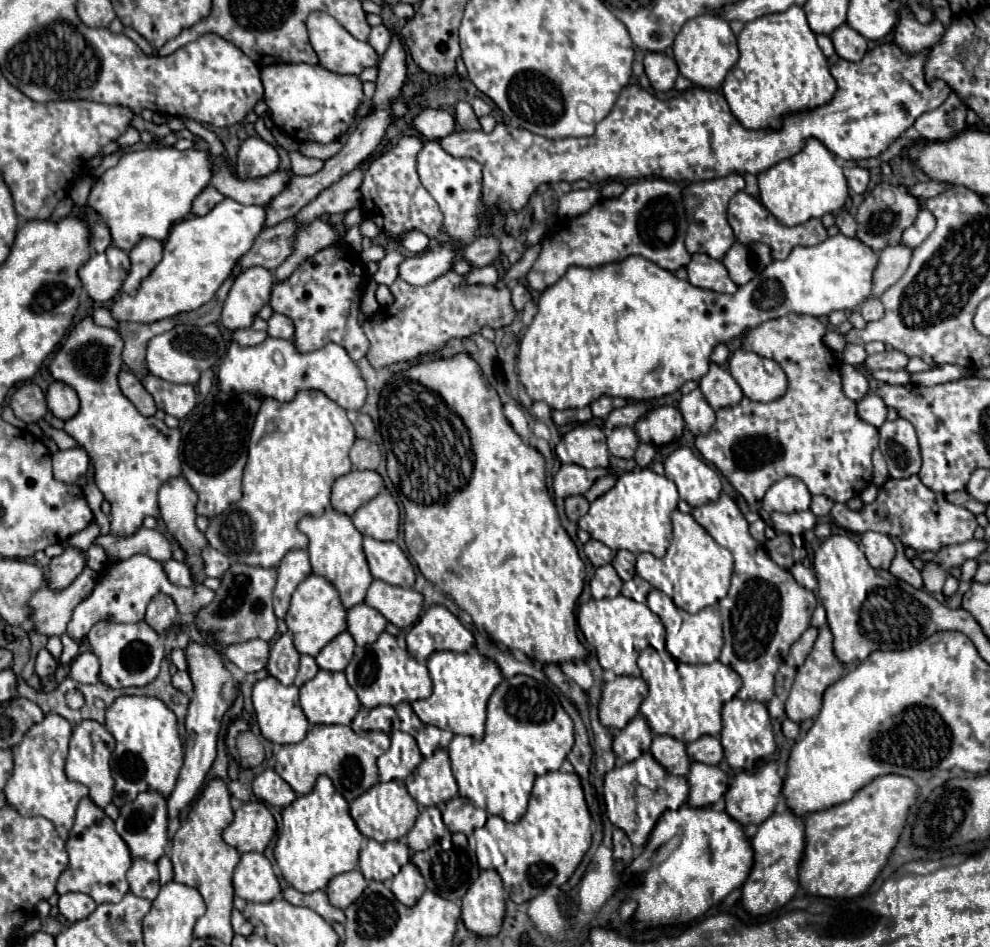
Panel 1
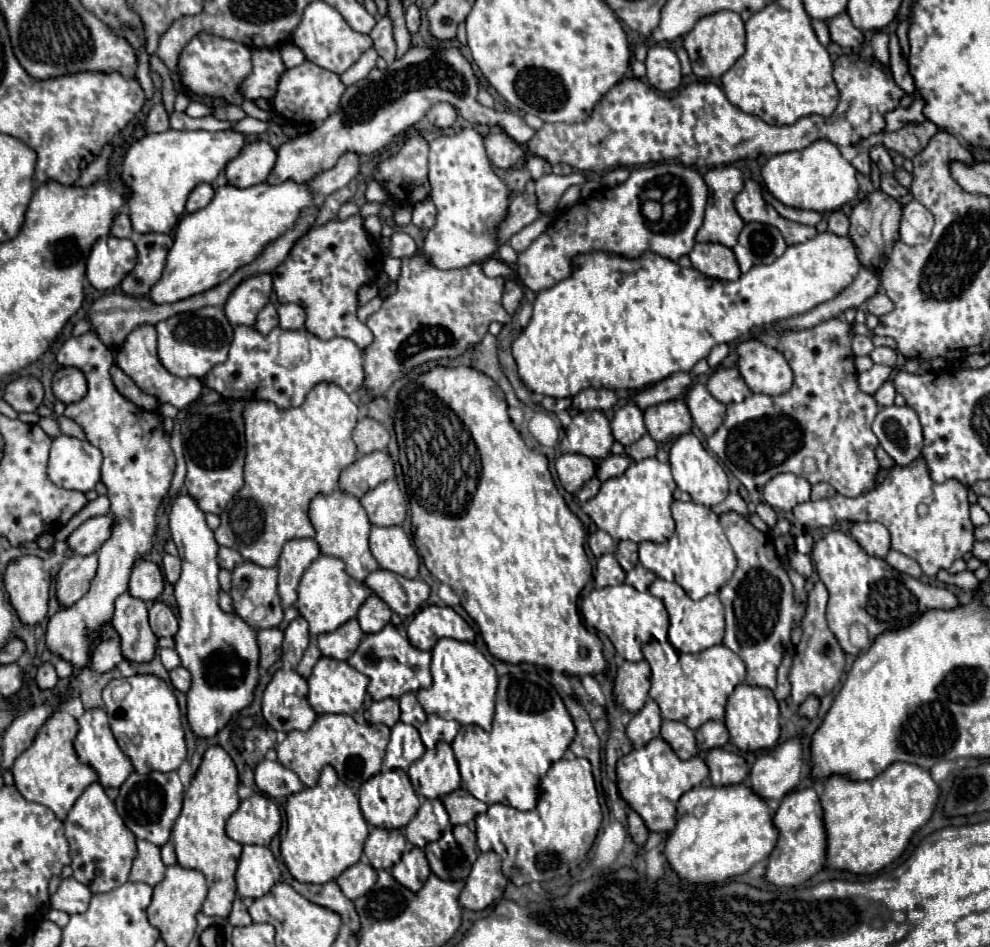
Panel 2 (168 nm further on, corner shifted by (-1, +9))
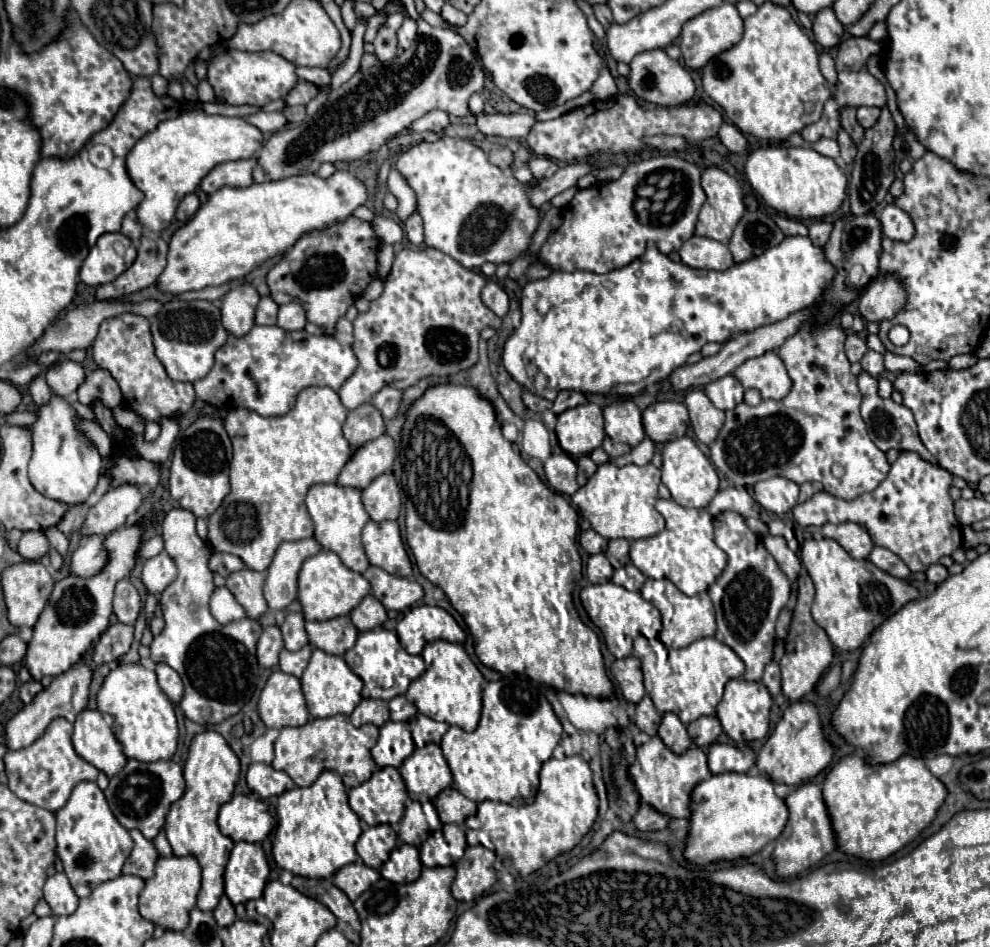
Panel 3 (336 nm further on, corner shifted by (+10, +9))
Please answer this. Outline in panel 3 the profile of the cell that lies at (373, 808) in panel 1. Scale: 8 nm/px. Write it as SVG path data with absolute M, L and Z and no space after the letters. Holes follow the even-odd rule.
M391 766L377 770L367 782L363 782L363 784L349 790L349 806L369 826L397 824L403 818L405 800L407 800L405 782L403 782L401 774L397 772L397 768L391 768Z

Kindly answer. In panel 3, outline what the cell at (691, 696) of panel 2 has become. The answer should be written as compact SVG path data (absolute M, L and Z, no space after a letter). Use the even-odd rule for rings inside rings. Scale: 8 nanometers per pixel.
M639 636L633 643L633 656L641 660L643 683L657 710L675 712L683 724L693 722L699 716L715 714L715 708L723 696L723 686L731 678L741 678L745 674L743 660L717 638L699 638L683 650L671 650L658 639L651 639L651 644L644 636ZM675 678L675 684L673 684ZM675 686L675 690L671 690ZM679 686L679 692L677 692Z

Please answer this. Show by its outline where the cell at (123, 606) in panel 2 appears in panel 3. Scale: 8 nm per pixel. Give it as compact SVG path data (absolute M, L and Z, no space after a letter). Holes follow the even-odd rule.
M129 578L119 580L115 586L113 612L115 612L117 620L123 624L135 624L135 620L141 612L141 596L135 590L135 586L129 582Z

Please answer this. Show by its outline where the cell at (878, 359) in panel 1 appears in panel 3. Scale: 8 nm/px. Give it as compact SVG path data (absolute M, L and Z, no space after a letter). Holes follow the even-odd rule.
M869 350L869 352L863 356L861 366L863 366L863 370L865 370L867 374L871 374L871 376L875 376L875 378L879 378L881 372L885 370L885 368L883 368L883 356L877 354L877 352L873 352L873 350Z

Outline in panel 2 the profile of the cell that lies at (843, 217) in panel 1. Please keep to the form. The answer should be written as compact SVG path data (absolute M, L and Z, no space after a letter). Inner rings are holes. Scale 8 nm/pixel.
M834 210L828 216L828 232L834 232L838 236L846 236L848 228L850 228L850 220L842 210Z

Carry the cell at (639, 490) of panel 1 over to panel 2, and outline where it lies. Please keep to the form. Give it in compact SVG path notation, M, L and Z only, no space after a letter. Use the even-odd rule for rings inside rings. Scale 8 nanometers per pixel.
M646 458L632 462L622 476L602 482L598 494L582 504L582 510L592 518L592 522L608 532L614 540L632 540L640 542L666 542L674 534L674 520L670 514L670 504L674 502L676 482L668 464L658 462L656 458Z

